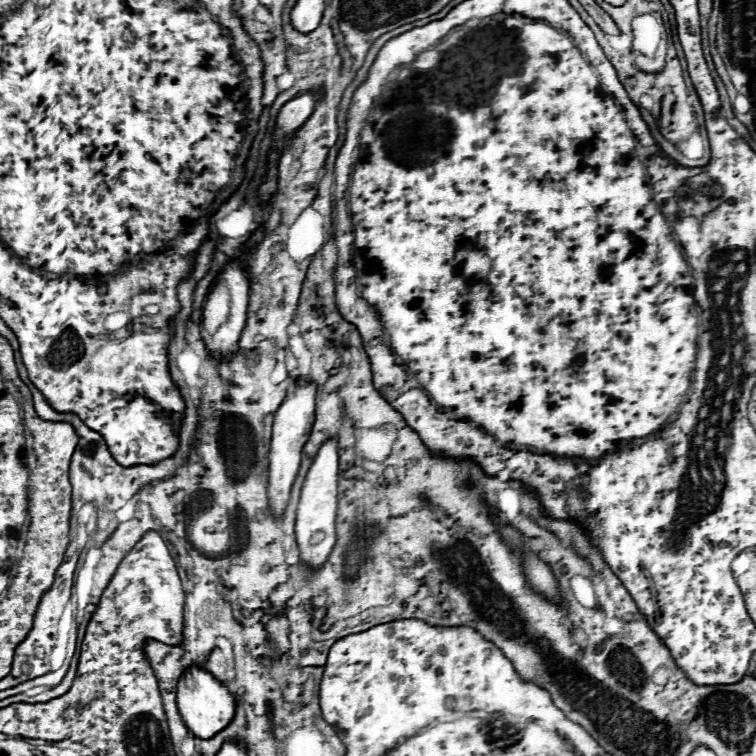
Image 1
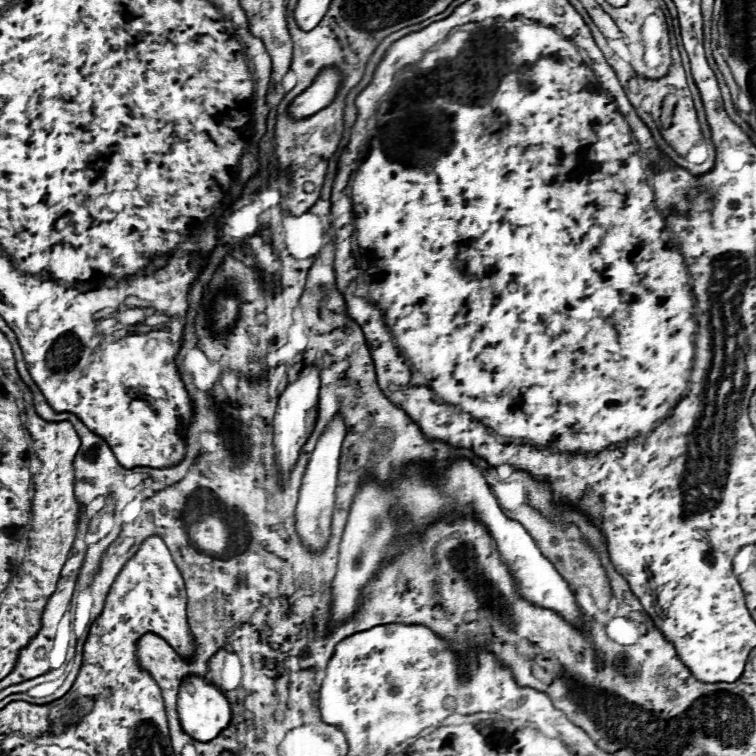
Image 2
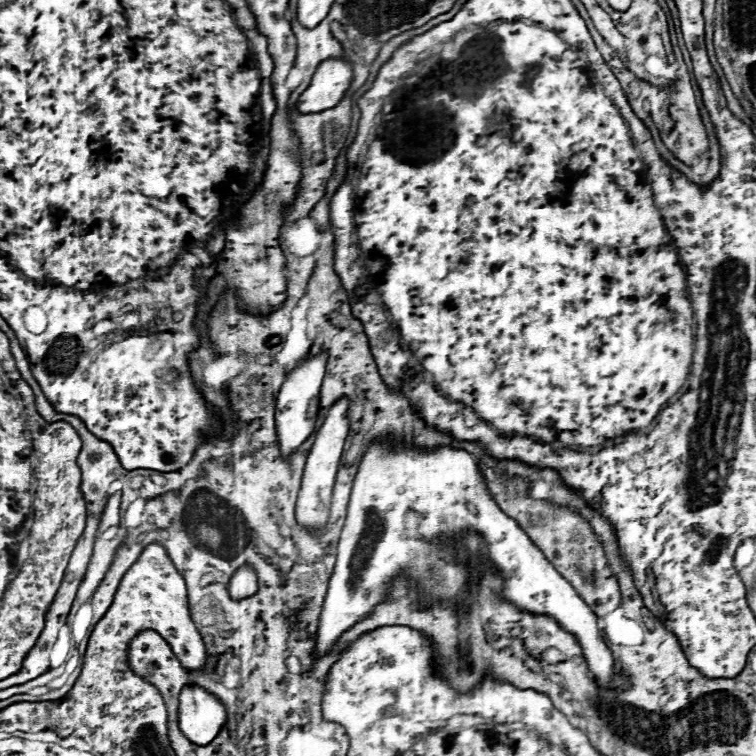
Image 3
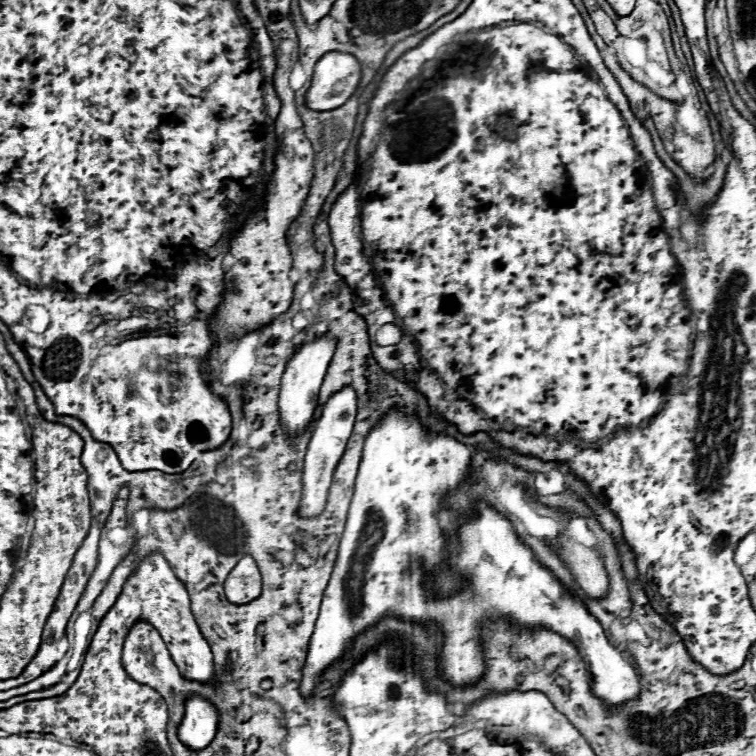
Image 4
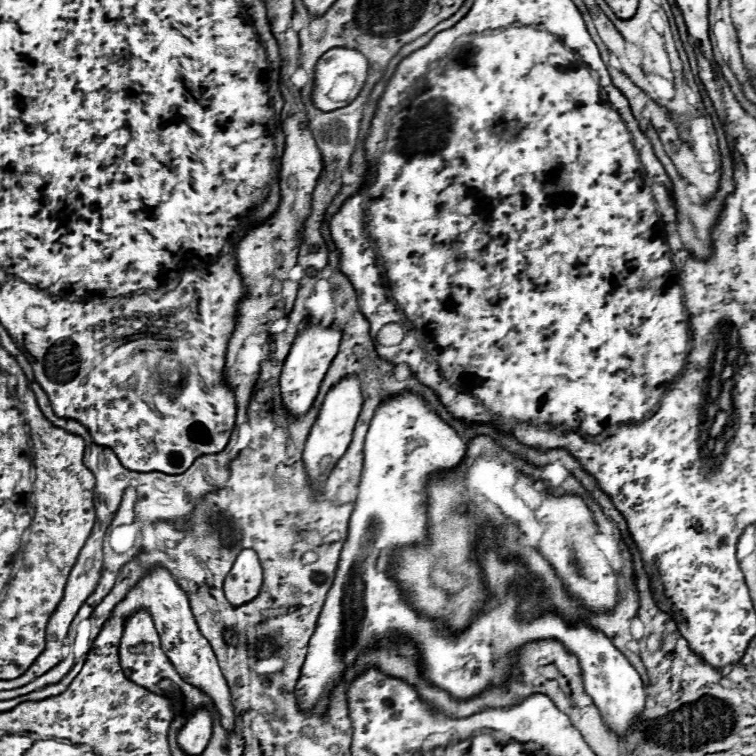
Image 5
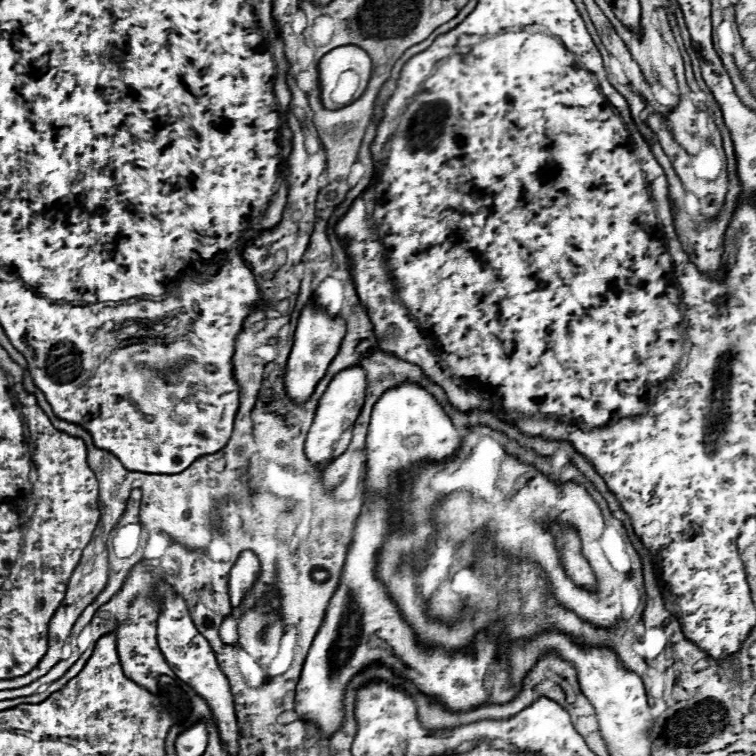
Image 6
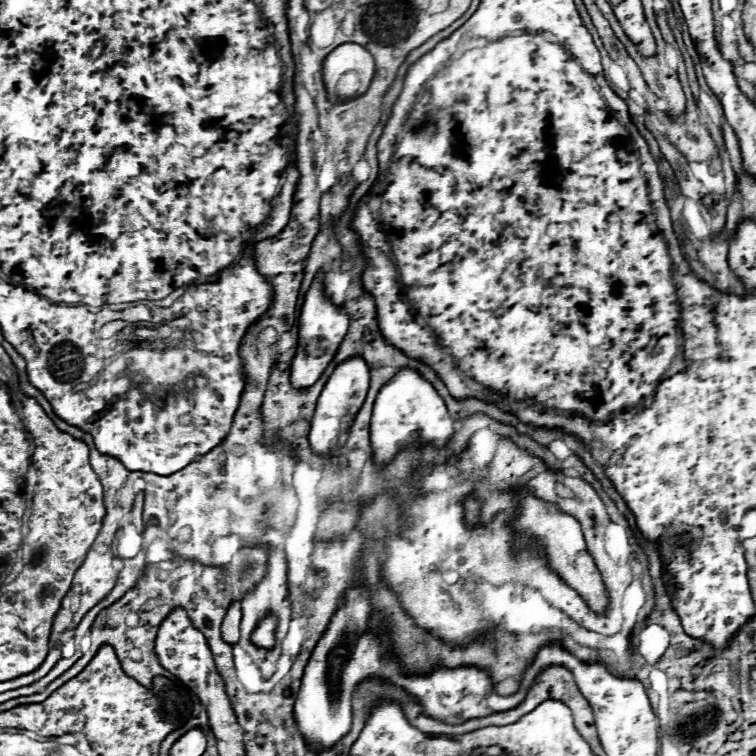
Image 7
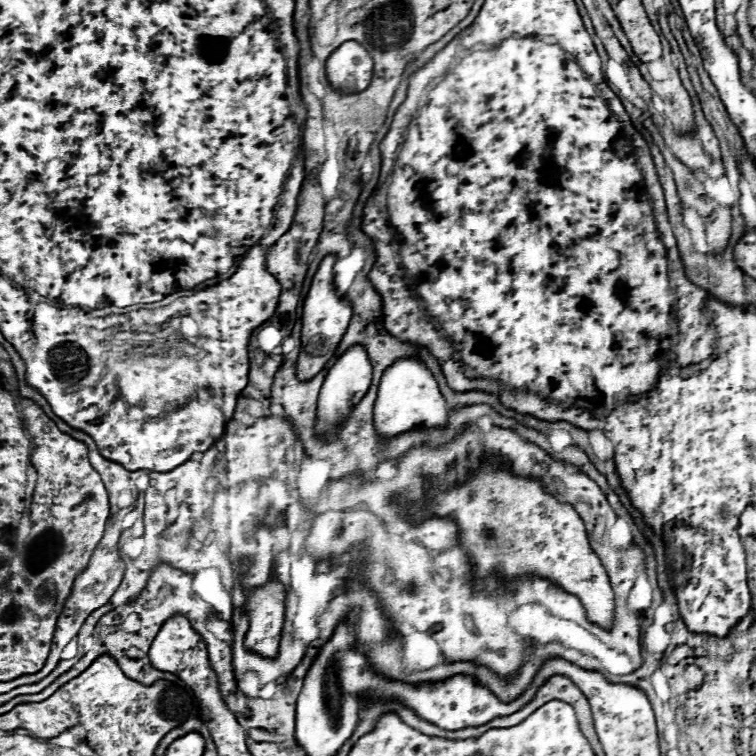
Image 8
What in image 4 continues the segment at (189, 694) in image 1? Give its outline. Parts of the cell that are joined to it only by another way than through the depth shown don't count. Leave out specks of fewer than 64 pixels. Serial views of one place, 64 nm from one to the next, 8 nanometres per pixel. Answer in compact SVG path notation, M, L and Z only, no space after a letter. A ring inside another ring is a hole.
M192 694L184 704L184 718L178 726L178 736L188 748L202 750L214 740L218 722L220 712L216 706L206 698Z

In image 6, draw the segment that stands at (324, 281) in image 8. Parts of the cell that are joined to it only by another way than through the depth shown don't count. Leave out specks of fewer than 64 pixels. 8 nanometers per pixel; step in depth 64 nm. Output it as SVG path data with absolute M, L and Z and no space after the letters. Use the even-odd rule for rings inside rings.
M312 302L302 310L302 316L298 320L298 328L294 334L294 346L288 356L286 372L284 372L284 390L294 404L304 404L306 400L310 400L318 380L322 380L322 376L326 374L330 360L334 360L334 356L338 354L344 334L346 334L346 324L342 318L338 316L330 318L326 312L314 308Z

